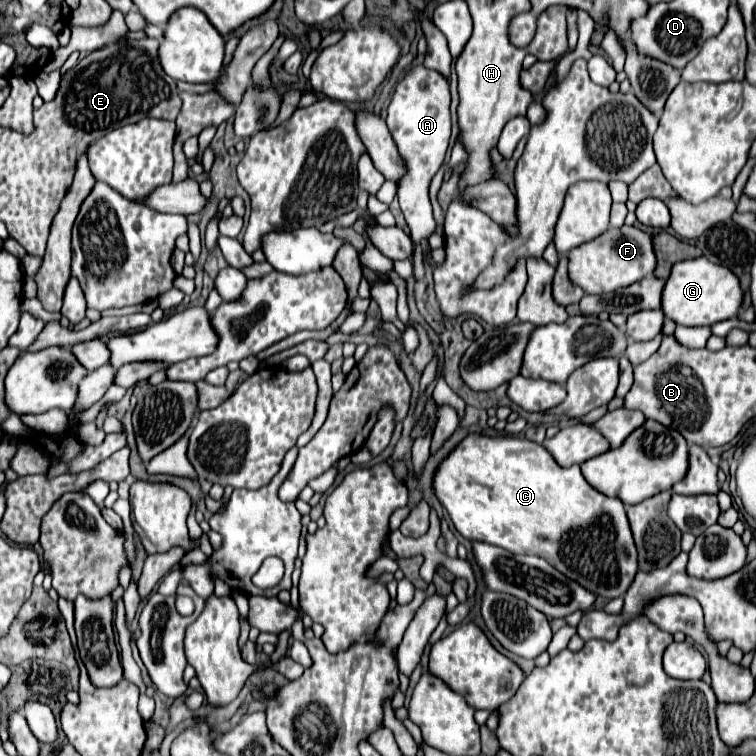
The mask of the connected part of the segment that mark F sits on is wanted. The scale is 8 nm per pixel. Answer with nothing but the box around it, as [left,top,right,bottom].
[569,226,655,294]

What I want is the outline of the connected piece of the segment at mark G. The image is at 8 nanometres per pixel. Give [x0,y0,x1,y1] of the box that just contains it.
[661,258,743,326]

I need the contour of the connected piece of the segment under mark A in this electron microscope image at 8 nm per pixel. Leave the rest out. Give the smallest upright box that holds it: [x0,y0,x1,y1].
[387,65,451,242]

